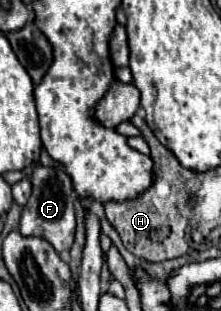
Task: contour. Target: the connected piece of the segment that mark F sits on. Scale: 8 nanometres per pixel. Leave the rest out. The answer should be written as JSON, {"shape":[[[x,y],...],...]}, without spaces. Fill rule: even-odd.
{"shape":[[[37,163],[31,173],[31,185],[33,185],[33,193],[31,193],[27,205],[23,207],[19,231],[23,235],[37,235],[37,237],[47,239],[55,247],[57,253],[61,253],[63,249],[71,249],[73,235],[75,235],[73,203],[75,203],[77,195],[75,195],[69,175],[65,173],[65,169],[59,163],[53,163],[51,167]]]}

